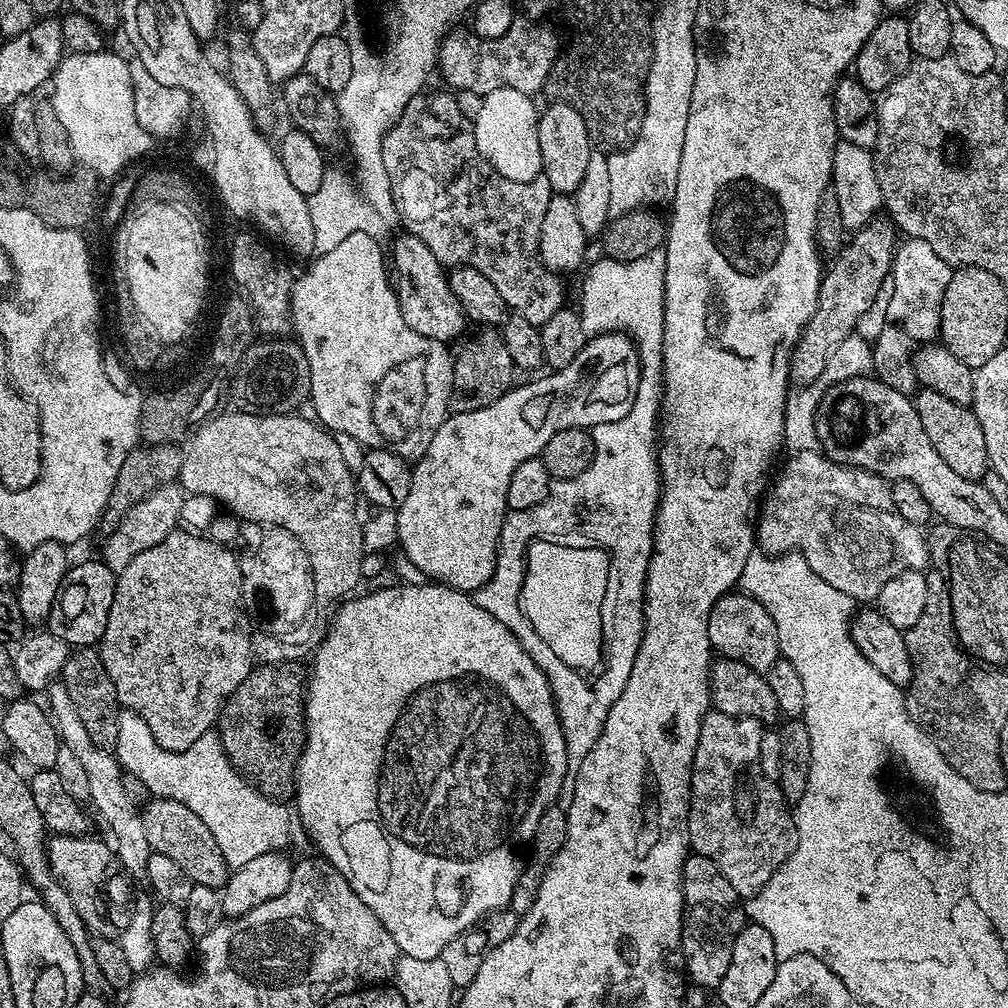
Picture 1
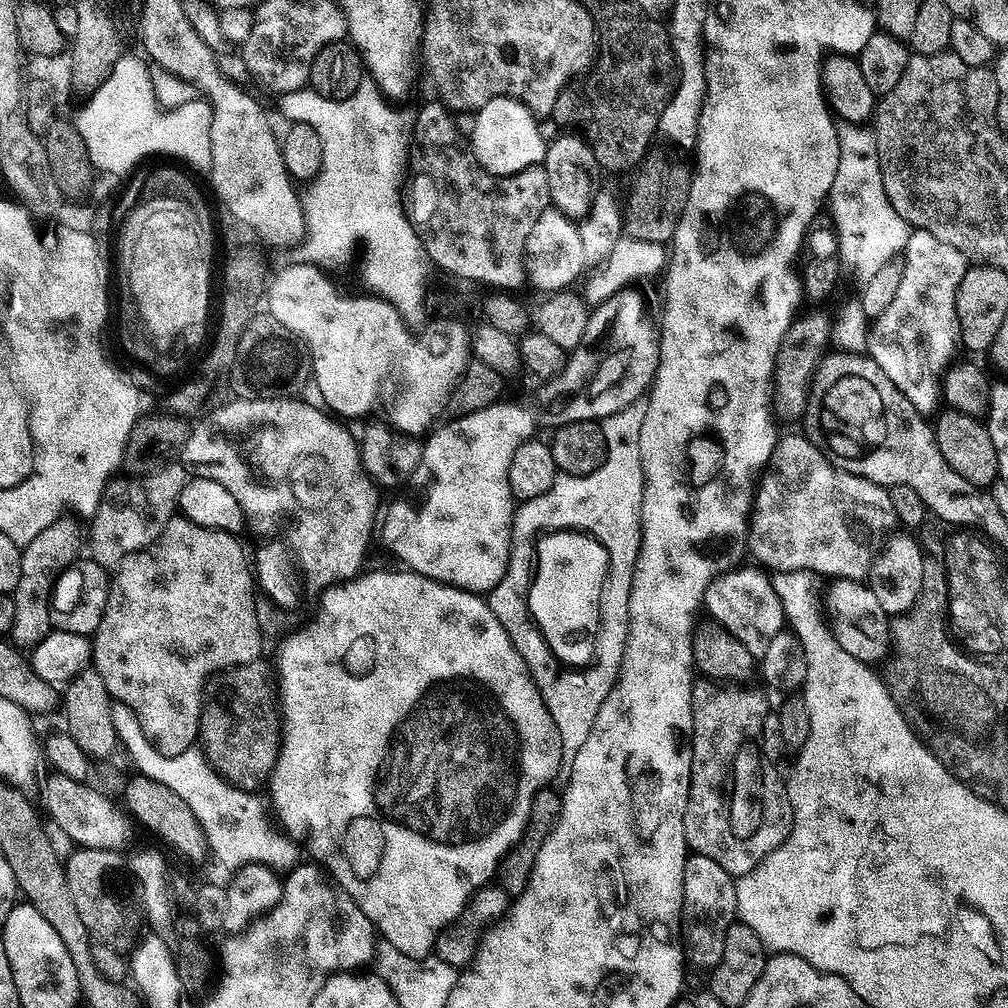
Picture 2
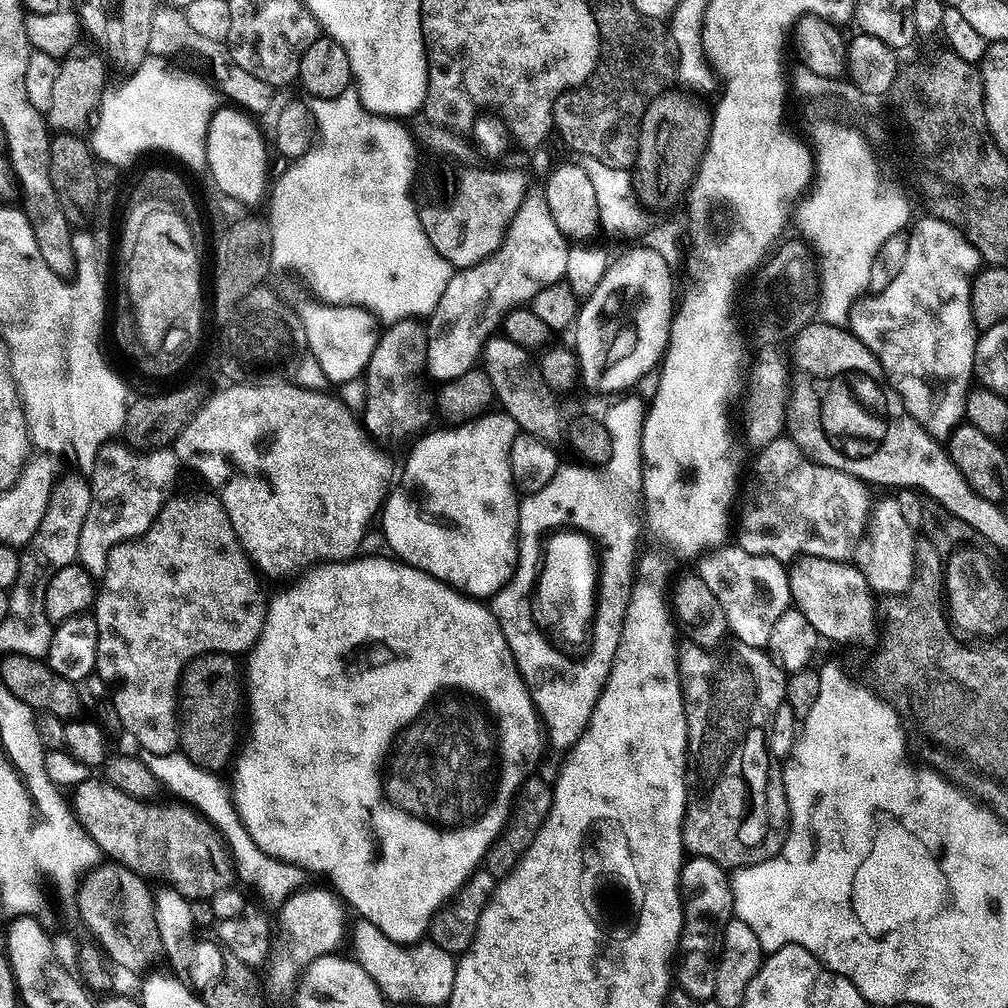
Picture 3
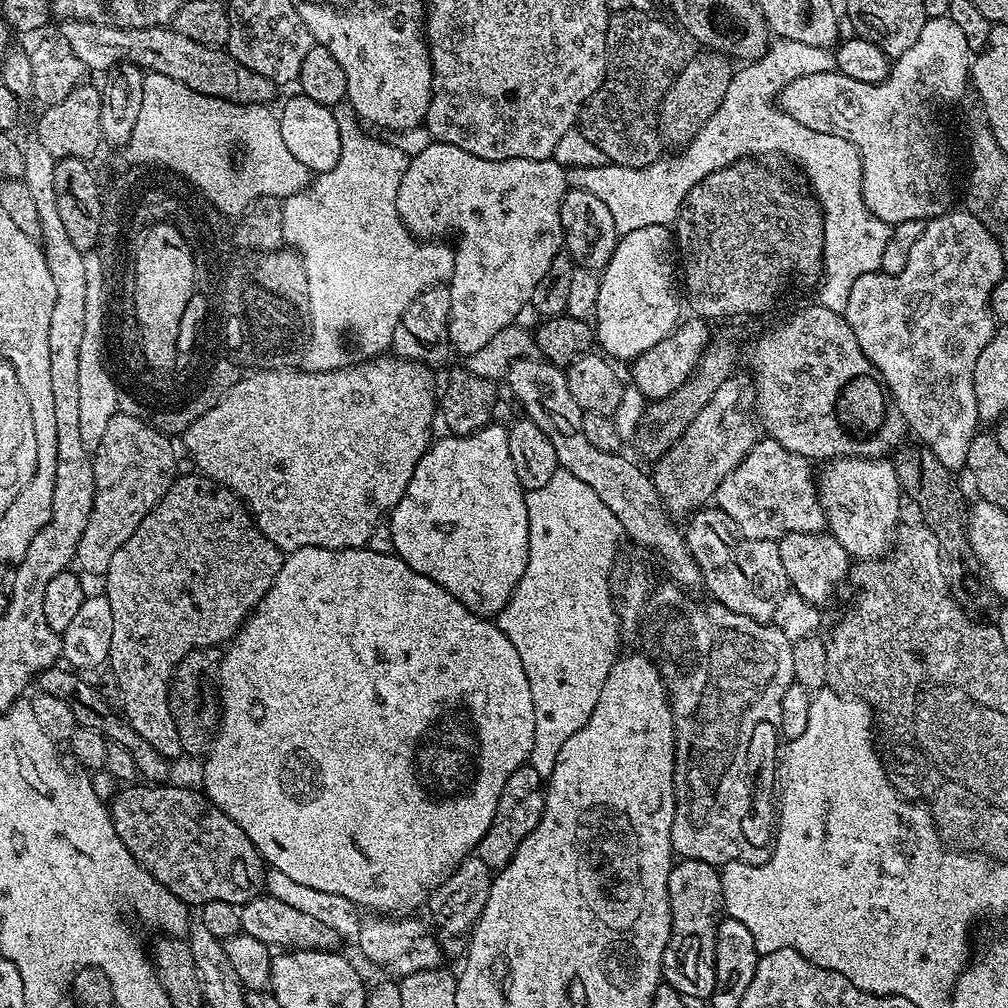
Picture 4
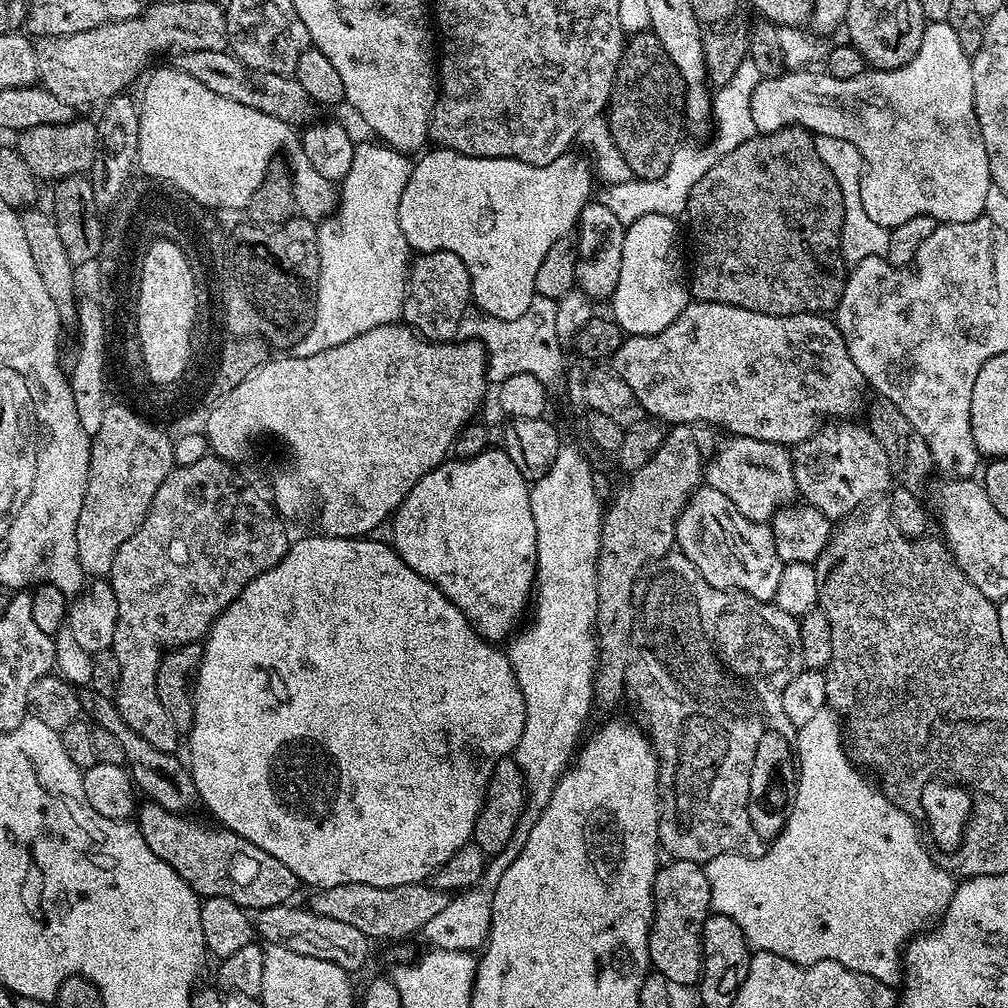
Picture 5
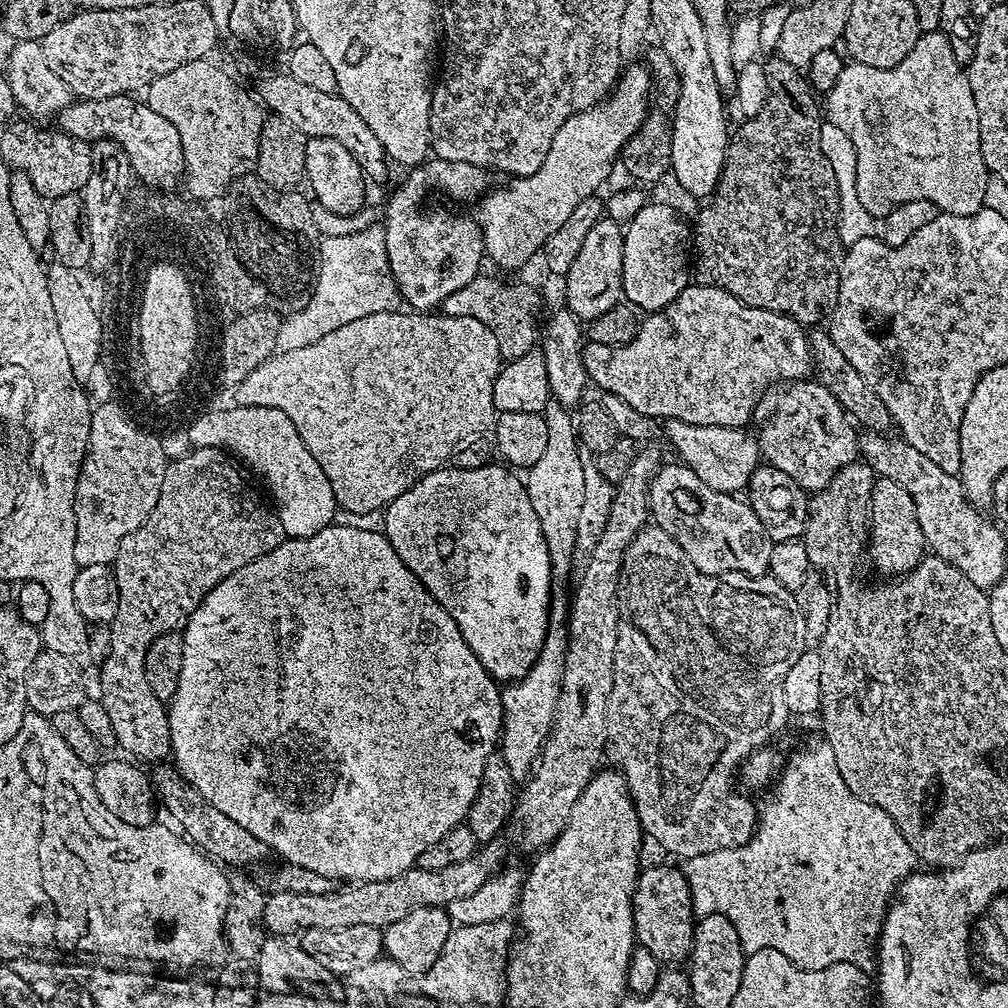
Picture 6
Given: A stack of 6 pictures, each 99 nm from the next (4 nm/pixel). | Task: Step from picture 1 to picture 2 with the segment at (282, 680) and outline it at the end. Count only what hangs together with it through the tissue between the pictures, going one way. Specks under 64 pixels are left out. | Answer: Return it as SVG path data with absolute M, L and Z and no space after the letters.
M256 662L250 670L243 667L225 671L219 677L220 701L213 708L201 707L200 725L198 731L198 748L203 753L208 763L216 769L223 780L233 784L235 788L254 790L255 787L272 773L276 764L276 755L279 752L279 729L272 725L272 716L268 713L268 699L273 699L274 692L268 689L268 672L263 668L263 663Z

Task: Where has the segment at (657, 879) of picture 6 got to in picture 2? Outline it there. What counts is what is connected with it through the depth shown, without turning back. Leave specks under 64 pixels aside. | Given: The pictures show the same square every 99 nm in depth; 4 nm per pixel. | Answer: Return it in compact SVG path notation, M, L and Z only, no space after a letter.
M689 855L682 878L679 930L687 963L705 970L716 968L722 958L722 946L726 946L726 930L737 920L736 880L711 858Z

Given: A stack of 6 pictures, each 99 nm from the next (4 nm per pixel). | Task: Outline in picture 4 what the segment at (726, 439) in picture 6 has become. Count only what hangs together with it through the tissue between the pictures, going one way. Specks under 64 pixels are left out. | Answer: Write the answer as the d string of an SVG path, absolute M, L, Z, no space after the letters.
M761 439L752 447L752 452L745 460L718 486L714 497L715 507L720 508L738 526L740 535L751 540L774 540L779 542L791 532L822 532L825 531L826 521L820 505L818 480L814 475L813 465L805 456L786 450L777 440Z

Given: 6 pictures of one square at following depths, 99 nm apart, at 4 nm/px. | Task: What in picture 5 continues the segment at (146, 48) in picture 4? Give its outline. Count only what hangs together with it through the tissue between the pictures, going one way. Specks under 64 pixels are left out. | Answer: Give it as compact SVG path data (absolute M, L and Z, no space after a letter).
M190 51L179 53L174 60L175 67L181 72L190 74L198 79L216 94L239 102L242 106L259 110L271 117L286 121L294 126L305 123L312 117L314 105L312 100L302 89L302 84L291 76L273 74L270 71L258 70L256 67L246 66L231 52L222 51Z

